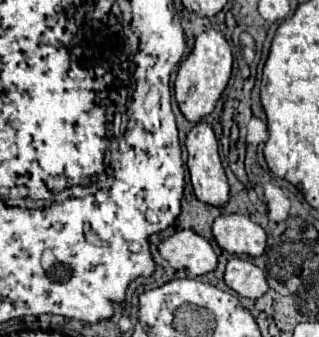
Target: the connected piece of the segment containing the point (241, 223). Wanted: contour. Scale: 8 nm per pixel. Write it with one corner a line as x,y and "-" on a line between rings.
221,215
215,219
213,223
213,237
217,241
217,245
223,251
229,251
233,255
251,255
251,257
259,257
265,251
267,245
267,235
261,229
259,223
253,223
249,217
245,215

